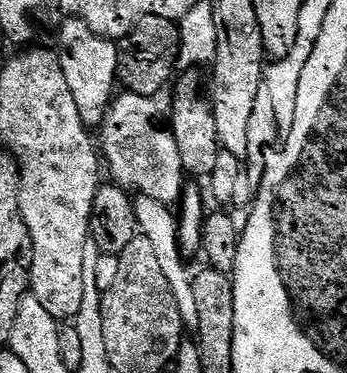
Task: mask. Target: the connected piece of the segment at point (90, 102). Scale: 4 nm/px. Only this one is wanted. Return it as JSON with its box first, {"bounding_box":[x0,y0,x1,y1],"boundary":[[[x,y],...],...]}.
{"bounding_box":[58,19,120,127],"boundary":[[[68,19],[63,24],[58,46],[62,75],[66,75],[66,83],[74,94],[74,103],[78,106],[82,123],[87,127],[98,127],[104,121],[108,106],[112,104],[118,89],[116,72],[120,51],[117,42],[98,35],[85,21]]]}

